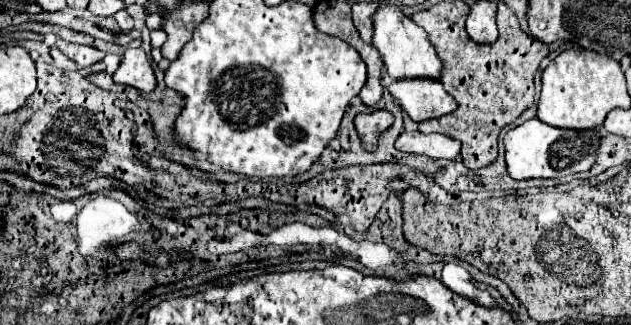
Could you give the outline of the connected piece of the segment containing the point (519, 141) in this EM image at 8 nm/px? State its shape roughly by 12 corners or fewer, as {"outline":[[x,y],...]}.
{"outline":[[533,117],[505,135],[513,179],[589,171],[599,129]]}

